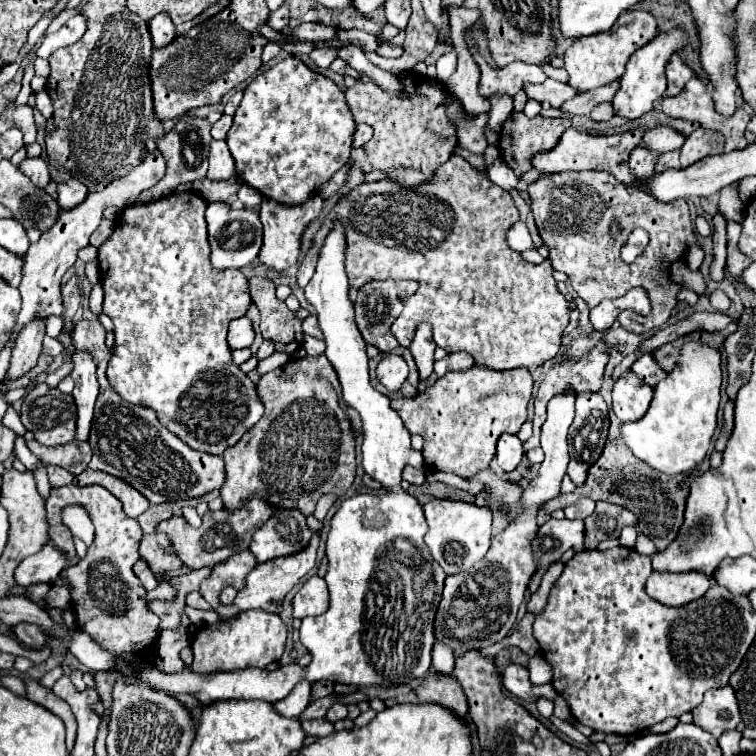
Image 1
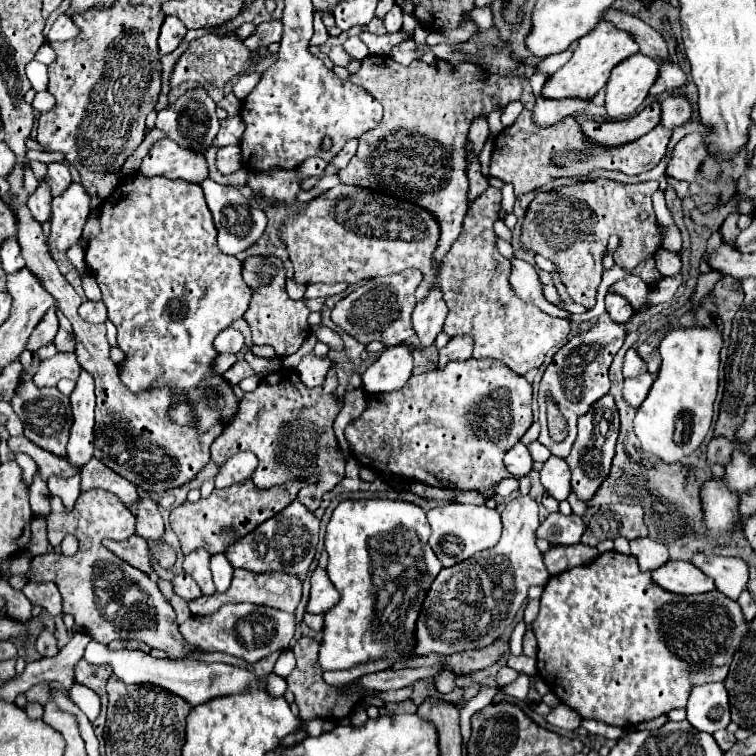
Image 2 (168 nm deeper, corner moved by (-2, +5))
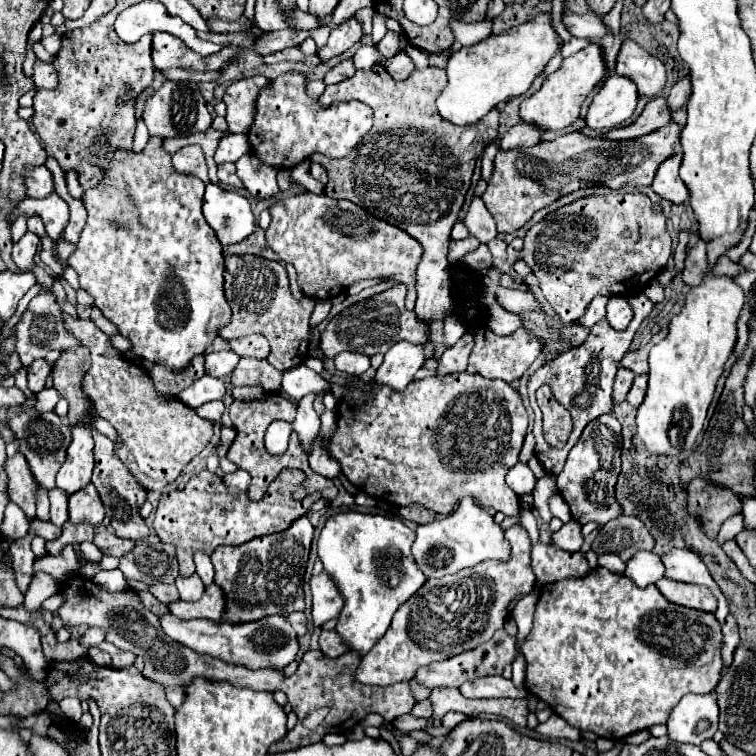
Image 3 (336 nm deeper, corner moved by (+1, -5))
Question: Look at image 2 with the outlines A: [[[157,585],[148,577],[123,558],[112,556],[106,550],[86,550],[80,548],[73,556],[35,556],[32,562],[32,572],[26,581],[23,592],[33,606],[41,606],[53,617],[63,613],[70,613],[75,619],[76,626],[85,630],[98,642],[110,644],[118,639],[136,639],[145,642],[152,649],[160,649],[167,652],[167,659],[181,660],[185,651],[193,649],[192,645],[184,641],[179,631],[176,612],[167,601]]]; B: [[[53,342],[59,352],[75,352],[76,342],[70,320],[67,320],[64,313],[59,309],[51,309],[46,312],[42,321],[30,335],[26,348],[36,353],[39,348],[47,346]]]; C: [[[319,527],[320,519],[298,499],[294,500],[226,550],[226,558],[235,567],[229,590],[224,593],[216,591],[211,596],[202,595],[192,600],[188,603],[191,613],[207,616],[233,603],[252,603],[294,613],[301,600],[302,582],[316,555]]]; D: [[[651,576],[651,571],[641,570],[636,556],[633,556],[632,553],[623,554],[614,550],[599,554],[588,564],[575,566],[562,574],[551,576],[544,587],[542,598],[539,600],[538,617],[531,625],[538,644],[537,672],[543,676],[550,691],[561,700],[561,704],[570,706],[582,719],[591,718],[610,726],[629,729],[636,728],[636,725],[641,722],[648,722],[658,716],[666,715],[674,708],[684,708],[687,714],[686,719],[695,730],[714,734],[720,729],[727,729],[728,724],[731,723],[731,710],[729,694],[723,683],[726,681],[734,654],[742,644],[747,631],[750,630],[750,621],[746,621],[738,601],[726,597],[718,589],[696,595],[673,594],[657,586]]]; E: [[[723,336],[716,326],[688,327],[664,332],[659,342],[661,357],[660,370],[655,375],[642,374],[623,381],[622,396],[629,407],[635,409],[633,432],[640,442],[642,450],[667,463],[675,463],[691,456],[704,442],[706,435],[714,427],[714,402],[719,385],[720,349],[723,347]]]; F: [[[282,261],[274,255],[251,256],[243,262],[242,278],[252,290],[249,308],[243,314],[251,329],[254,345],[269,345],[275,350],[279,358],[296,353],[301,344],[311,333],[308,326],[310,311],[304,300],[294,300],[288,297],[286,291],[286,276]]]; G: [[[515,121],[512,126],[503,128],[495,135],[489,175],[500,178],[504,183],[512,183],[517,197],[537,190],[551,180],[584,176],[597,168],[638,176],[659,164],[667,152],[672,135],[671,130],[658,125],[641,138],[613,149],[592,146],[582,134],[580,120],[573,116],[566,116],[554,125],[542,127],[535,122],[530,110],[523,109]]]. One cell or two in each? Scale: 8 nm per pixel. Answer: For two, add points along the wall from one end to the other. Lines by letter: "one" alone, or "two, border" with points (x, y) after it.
A: two, border (28, 580), (51, 581), (61, 596), (63, 612)
B: two, border (55, 309), (58, 327), (53, 341)
C: two, border (235, 568), (239, 567), (251, 572), (292, 573), (302, 581)
D: two, border (723, 682), (706, 682), (696, 685), (690, 691), (685, 708)
E: two, border (655, 375), (645, 397), (635, 409)
F: one
G: one

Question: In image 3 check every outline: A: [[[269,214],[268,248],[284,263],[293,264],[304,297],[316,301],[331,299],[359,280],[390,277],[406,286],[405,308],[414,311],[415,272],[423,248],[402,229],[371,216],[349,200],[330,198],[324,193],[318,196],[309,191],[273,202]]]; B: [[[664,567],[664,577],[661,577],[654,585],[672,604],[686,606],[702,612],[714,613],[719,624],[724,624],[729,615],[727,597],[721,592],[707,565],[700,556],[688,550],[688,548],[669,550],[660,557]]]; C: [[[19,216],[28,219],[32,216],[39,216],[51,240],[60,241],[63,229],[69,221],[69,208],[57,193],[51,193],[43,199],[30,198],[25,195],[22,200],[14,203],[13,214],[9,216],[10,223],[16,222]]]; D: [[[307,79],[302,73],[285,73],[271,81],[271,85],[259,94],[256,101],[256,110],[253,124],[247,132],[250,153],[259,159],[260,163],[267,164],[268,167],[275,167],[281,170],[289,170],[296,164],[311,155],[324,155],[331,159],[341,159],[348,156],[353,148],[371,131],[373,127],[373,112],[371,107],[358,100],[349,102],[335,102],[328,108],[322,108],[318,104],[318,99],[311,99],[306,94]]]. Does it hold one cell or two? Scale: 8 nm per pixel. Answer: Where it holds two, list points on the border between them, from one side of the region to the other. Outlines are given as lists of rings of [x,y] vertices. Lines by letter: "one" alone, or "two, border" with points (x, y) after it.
A: one
B: two, border (664, 577), (705, 586), (717, 601), (714, 613)
C: one
D: one

